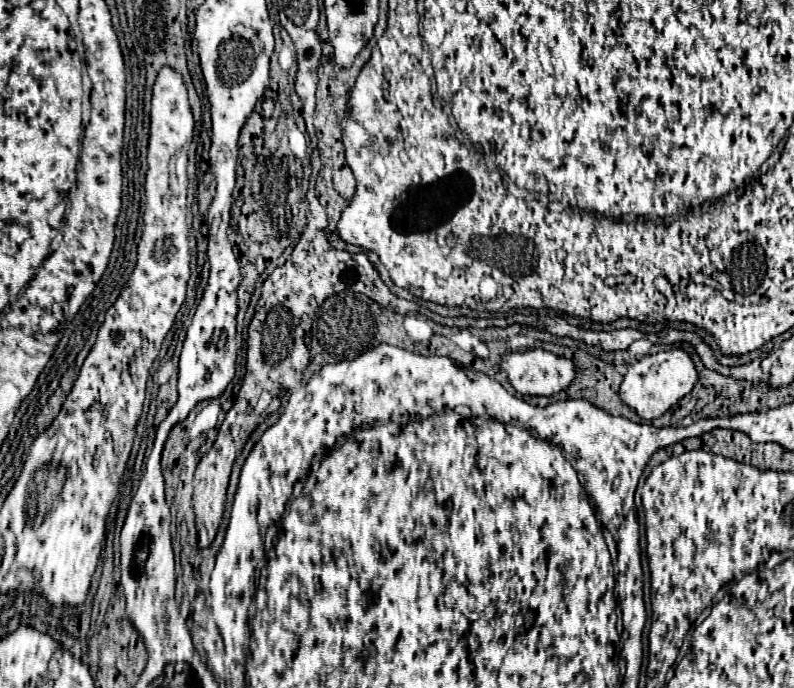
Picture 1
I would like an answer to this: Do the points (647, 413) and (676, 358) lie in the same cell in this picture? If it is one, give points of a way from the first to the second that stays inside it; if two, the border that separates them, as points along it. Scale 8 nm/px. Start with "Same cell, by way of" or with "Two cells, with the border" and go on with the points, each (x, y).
Same cell, by way of (659, 385)

